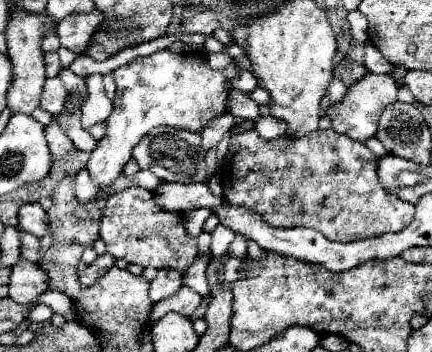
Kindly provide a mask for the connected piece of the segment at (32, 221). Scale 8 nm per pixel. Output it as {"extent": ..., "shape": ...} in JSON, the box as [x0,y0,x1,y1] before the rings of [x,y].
{"extent":[19,203,49,237],"shape":[[[25,203],[19,209],[19,229],[27,231],[35,237],[43,237],[49,233],[49,217],[39,203]]]}

